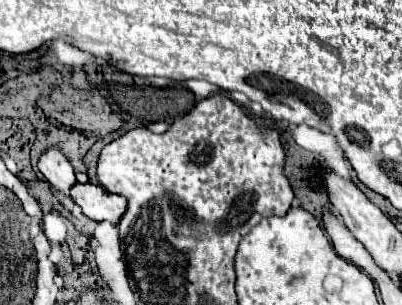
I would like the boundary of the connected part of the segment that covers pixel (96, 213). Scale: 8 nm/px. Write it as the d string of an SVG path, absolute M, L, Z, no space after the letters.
M74 184L70 194L82 208L82 212L96 222L108 220L112 224L118 224L122 214L126 212L126 200L118 194L110 194L98 184Z

